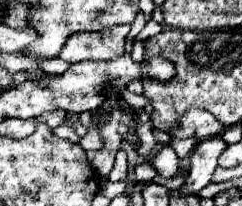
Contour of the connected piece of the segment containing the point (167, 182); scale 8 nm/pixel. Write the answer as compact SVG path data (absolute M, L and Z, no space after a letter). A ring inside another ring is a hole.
M157 175L149 181L149 183L158 183L160 185L166 186L169 190L179 190L180 187L185 183L185 177L183 176L175 176L173 178L165 179Z

